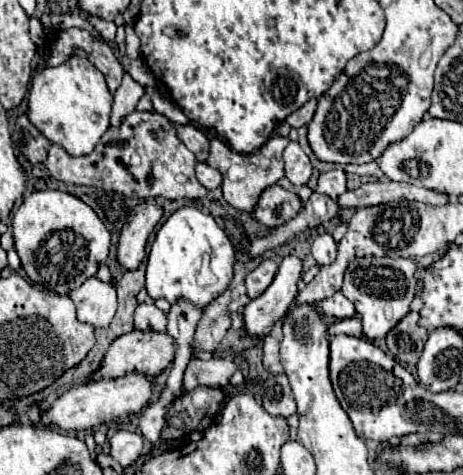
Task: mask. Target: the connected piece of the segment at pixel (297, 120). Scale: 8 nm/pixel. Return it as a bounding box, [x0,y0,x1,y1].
[286,99,316,129]

